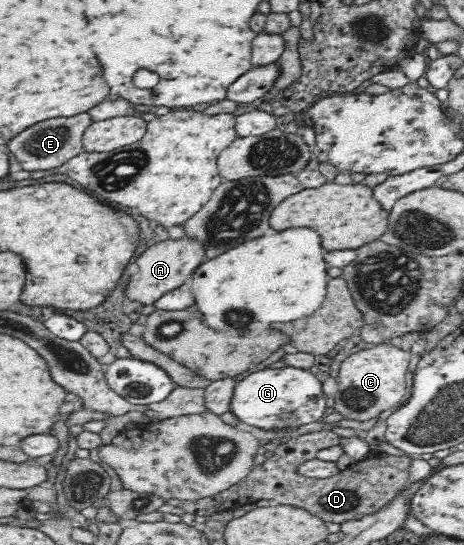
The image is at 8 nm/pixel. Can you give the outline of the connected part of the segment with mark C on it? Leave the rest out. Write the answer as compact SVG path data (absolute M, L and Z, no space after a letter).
M376 345L373 349L364 349L358 353L352 353L350 357L346 357L340 365L337 376L338 393L330 398L330 410L336 411L342 415L344 419L350 421L358 421L358 423L366 423L370 419L377 418L382 411L398 405L404 397L406 389L406 373L408 373L408 364L410 362L411 353L401 351L391 345Z

